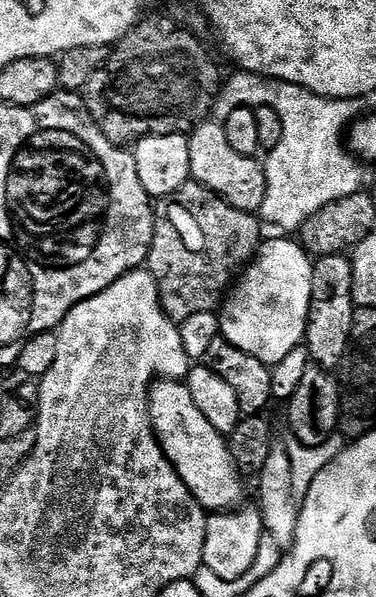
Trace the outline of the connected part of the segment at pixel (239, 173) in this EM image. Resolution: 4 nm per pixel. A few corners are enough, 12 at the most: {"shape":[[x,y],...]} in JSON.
{"shape":[[223,124],[188,137],[191,180],[242,211],[259,214],[266,175],[238,155]]}

